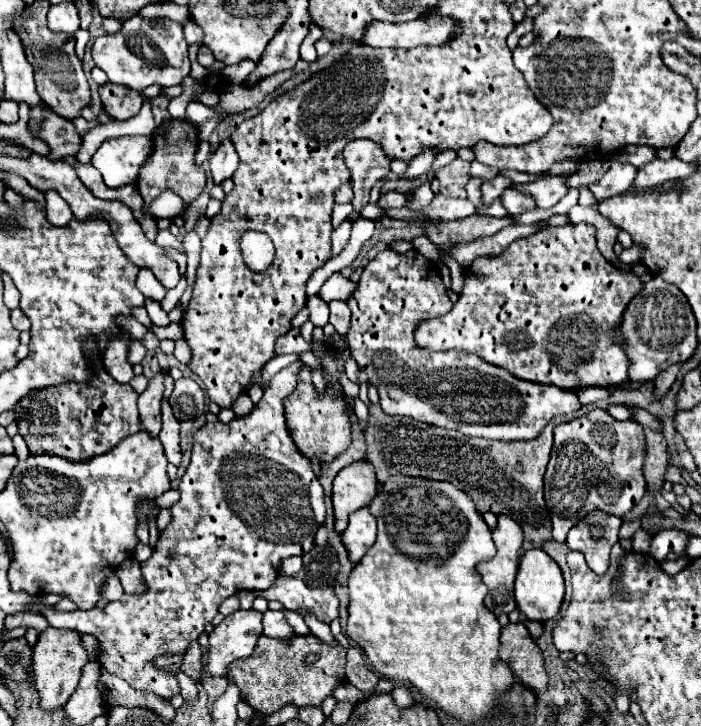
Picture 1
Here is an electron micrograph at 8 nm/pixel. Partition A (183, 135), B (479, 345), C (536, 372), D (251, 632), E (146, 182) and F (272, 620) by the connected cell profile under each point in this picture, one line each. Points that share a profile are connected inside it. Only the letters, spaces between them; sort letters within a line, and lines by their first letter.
A E
B C
D
F

